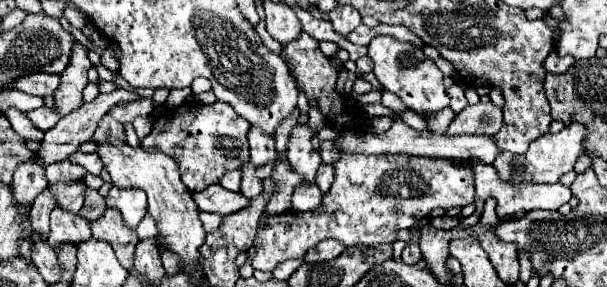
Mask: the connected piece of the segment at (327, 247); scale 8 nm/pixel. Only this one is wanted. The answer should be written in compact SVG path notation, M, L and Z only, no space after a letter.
M327 239L327 241L321 241L317 247L309 249L307 255L305 255L305 261L307 261L307 263L329 261L329 259L339 257L343 251L345 251L345 245L343 245L341 241L337 241L337 239Z

